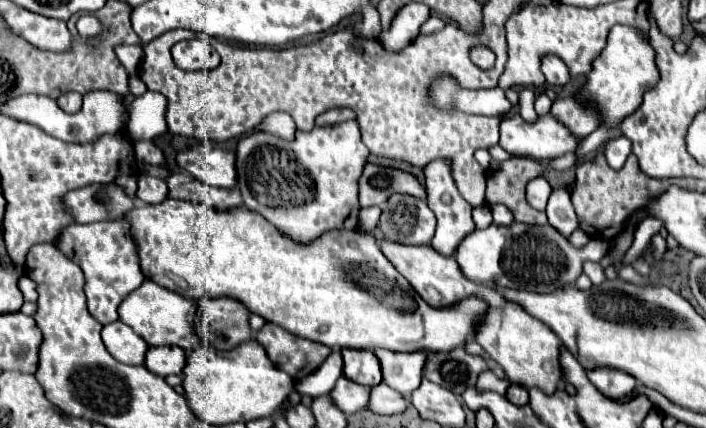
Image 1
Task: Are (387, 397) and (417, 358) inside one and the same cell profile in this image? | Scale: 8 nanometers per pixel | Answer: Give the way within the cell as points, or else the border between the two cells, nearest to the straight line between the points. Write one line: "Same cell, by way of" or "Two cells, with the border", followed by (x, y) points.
Two cells, with the border (382, 383), (389, 385), (391, 388), (394, 388), (397, 392), (401, 393), (401, 396), (404, 396), (409, 401)

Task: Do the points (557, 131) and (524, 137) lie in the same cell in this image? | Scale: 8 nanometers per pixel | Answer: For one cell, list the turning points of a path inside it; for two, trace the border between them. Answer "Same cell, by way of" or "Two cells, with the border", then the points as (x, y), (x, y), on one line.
Same cell, by way of (525, 139)

